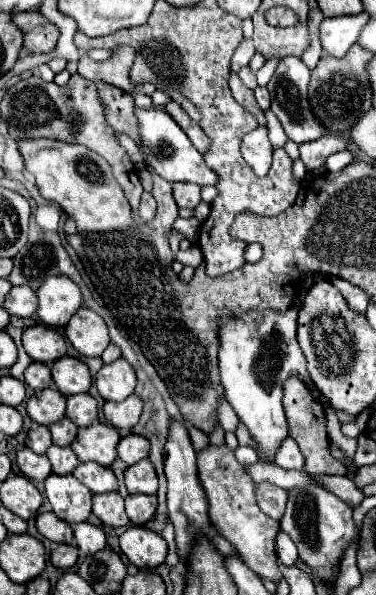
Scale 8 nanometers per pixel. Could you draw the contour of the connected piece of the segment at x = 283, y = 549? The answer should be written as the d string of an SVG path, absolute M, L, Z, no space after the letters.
M280 529L276 537L276 553L283 564L293 566L298 558L296 544L290 536Z

